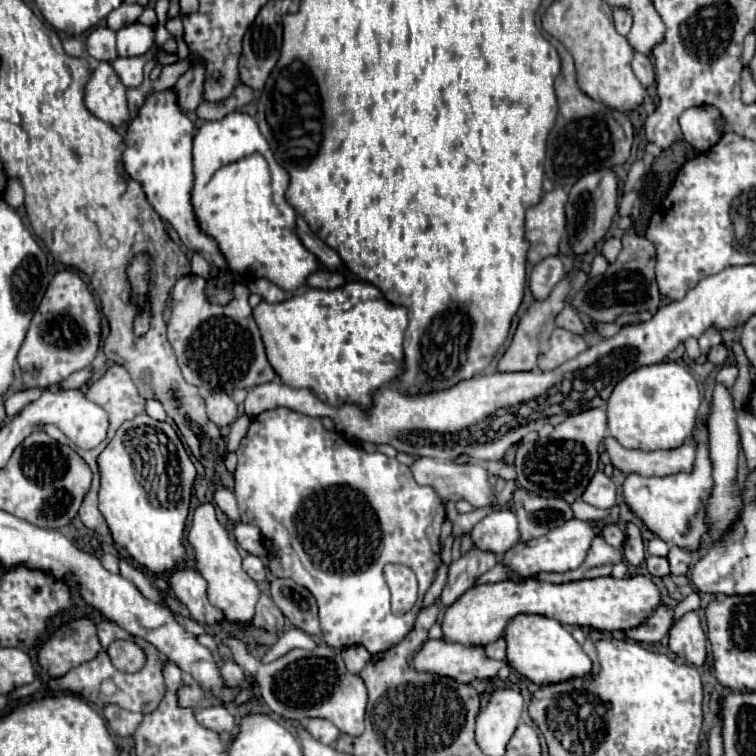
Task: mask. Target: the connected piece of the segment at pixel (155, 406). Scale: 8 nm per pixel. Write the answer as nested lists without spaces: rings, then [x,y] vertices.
[[[149,399],[149,401],[147,401],[145,413],[147,413],[151,419],[155,419],[155,421],[165,421],[165,419],[167,419],[167,415],[163,413],[163,407],[161,407],[159,401],[155,401],[155,399]]]

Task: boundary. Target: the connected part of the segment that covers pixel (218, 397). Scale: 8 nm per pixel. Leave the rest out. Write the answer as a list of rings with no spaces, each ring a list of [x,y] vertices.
[[[213,393],[207,397],[207,417],[217,427],[227,427],[239,417],[239,411],[227,393]]]

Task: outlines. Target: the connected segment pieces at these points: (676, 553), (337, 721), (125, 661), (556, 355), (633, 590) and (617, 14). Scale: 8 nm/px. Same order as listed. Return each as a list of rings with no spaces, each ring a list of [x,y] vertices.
[[[675,545],[669,549],[667,559],[669,559],[669,565],[671,565],[671,575],[685,575],[685,573],[689,573],[689,567],[693,563],[691,553],[687,549],[681,549],[681,547],[675,547]]]
[[[227,637],[225,643],[231,647],[235,661],[249,673],[255,675],[259,691],[269,709],[289,721],[305,721],[309,717],[329,719],[341,733],[359,737],[365,729],[365,705],[367,687],[363,679],[345,669],[339,651],[317,645],[315,649],[293,649],[279,657],[275,663],[263,665],[259,659],[249,655],[245,643],[235,637]]]
[[[121,641],[121,671],[123,673],[137,673],[143,669],[147,661],[145,651],[133,641]]]
[[[555,329],[547,351],[539,355],[539,369],[541,371],[557,369],[559,365],[573,359],[575,355],[579,355],[585,349],[587,349],[587,343],[583,337],[579,337],[567,329]]]
[[[643,575],[615,579],[597,577],[569,583],[543,583],[537,577],[509,579],[499,583],[483,583],[459,597],[443,619],[443,639],[463,641],[463,645],[487,645],[505,635],[507,623],[523,613],[543,615],[561,625],[593,627],[599,631],[627,631],[641,625],[659,605],[659,589]]]
[[[613,9],[613,17],[615,17],[615,27],[621,35],[629,33],[629,21],[633,21],[631,13],[627,13],[625,9]]]

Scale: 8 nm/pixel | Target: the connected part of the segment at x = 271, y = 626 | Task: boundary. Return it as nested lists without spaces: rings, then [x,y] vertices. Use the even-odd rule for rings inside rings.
[[[261,595],[259,603],[257,603],[257,615],[251,621],[251,625],[265,629],[265,631],[281,631],[283,629],[283,613],[279,611],[279,607],[273,603],[273,599],[269,595]]]

